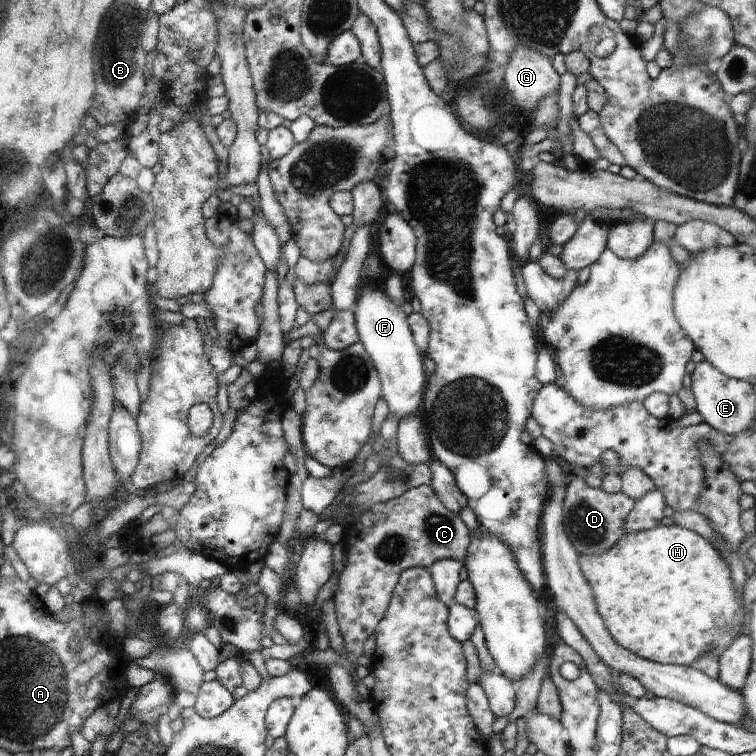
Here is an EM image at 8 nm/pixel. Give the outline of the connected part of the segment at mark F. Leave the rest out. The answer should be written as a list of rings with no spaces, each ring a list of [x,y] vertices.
[[[384,280],[370,281],[362,286],[353,313],[357,316],[358,332],[361,333],[360,344],[365,346],[366,352],[373,358],[377,372],[381,376],[384,386],[382,398],[386,400],[390,414],[400,421],[420,410],[418,406],[423,401],[422,396],[425,396],[426,376],[422,370],[424,366],[421,349],[417,347],[412,328],[408,328],[406,314],[402,308],[394,306],[382,290],[378,290],[383,286]]]

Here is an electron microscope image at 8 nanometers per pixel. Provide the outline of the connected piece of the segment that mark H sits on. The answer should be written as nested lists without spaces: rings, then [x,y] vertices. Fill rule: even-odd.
[[[672,524],[671,526],[658,525],[650,530],[643,530],[642,532],[636,532],[636,534],[624,533],[623,536],[616,541],[616,544],[596,556],[595,554],[580,555],[580,570],[584,574],[584,578],[588,580],[590,588],[592,588],[592,594],[594,594],[594,600],[596,600],[596,608],[598,608],[598,614],[602,616],[603,622],[608,629],[608,632],[613,636],[614,642],[624,646],[626,650],[634,652],[636,656],[640,656],[646,660],[662,663],[665,665],[684,665],[692,667],[701,655],[711,650],[726,652],[726,648],[730,648],[730,644],[738,638],[738,636],[749,635],[750,624],[750,607],[748,607],[744,598],[741,597],[739,590],[736,589],[733,580],[732,569],[729,567],[729,563],[721,555],[719,550],[710,544],[705,537],[700,536],[697,532],[692,532],[690,529],[682,528],[681,525]]]

